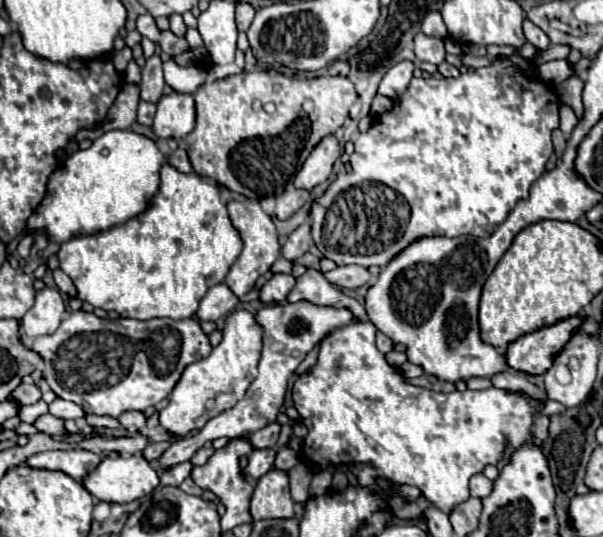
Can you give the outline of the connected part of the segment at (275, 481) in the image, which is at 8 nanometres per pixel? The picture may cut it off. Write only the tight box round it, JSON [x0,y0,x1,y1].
[251,469,295,521]

